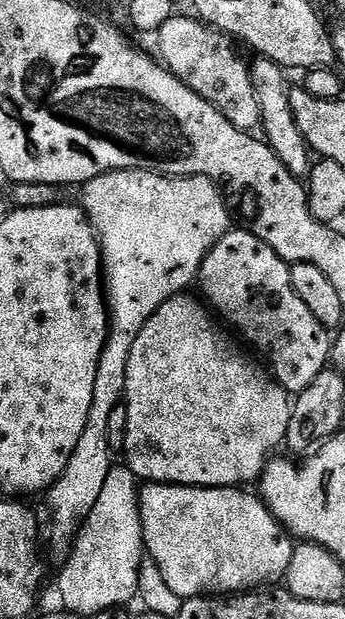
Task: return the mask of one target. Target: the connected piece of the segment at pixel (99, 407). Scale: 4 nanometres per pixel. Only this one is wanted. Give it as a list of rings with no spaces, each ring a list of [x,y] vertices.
[[[110,170],[108,174],[97,176],[84,182],[81,187],[81,205],[87,213],[95,237],[99,239],[99,251],[103,254],[103,281],[109,311],[107,343],[97,368],[97,384],[93,384],[93,408],[89,408],[89,420],[85,420],[85,432],[69,456],[65,472],[54,486],[46,491],[47,506],[51,509],[51,546],[60,556],[70,551],[79,527],[93,512],[93,504],[101,497],[105,479],[113,465],[113,452],[109,448],[109,416],[125,398],[125,376],[129,368],[129,352],[141,328],[170,298],[184,293],[187,285],[199,277],[199,269],[207,253],[226,236],[232,225],[223,203],[220,187],[207,178],[172,178],[166,174],[155,174],[152,170]]]

